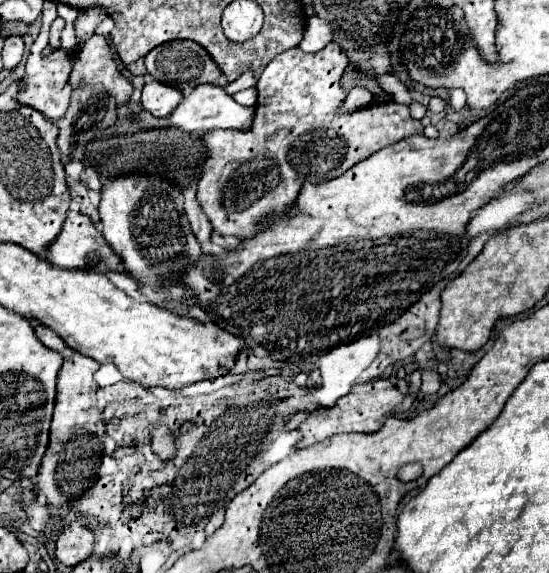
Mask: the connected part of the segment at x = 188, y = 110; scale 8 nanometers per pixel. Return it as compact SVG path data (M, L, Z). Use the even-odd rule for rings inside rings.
M199 84L191 90L191 94L187 94L179 102L179 108L175 108L175 112L169 116L169 120L175 128L181 128L181 130L195 134L195 136L201 136L203 132L209 132L209 130L215 130L215 128L249 130L253 116L255 116L255 108L245 108L245 106L237 104L221 86Z

